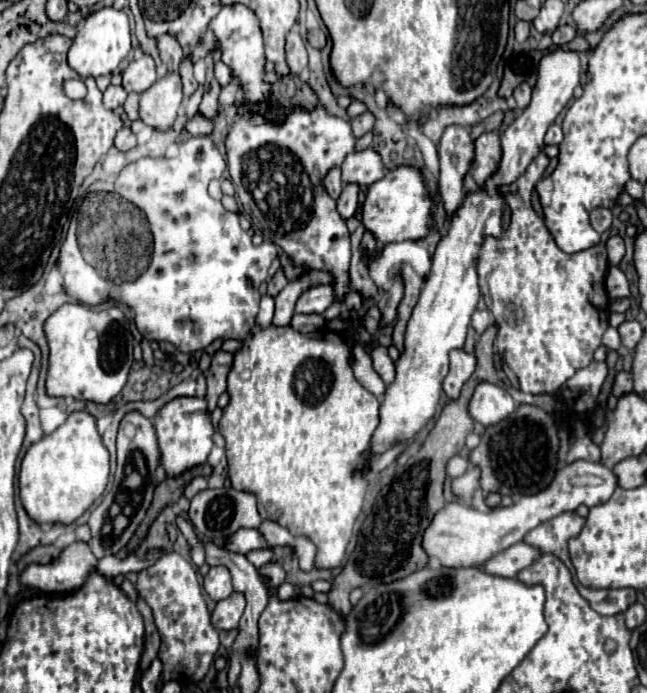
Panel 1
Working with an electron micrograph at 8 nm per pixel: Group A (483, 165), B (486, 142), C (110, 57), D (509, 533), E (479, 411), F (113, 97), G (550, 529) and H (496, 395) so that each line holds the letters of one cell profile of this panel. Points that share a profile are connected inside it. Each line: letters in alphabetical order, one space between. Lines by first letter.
A B
C
D
E H
F
G

